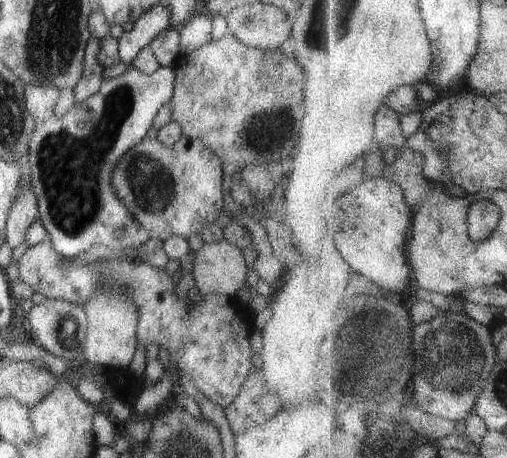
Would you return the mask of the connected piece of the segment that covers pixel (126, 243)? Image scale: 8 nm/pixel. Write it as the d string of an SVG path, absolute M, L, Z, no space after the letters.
M130 62L131 67L128 67L126 71L122 71L120 75L112 77L106 81L100 83L99 89L92 95L88 97L85 101L80 101L80 103L74 103L71 109L60 118L56 118L54 115L50 115L45 121L42 121L40 124L35 125L35 129L32 131L32 134L29 138L28 147L28 169L30 170L30 181L29 185L31 186L32 192L36 197L37 202L37 215L39 216L39 221L44 227L45 233L50 237L50 244L52 249L64 258L72 258L80 255L80 253L86 252L89 247L94 245L104 245L104 247L110 247L110 249L126 249L129 247L140 247L146 239L145 230L138 225L134 220L134 217L128 213L124 208L124 205L118 201L117 197L114 196L110 186L110 177L111 170L114 168L114 165L117 164L119 158L125 154L127 150L133 148L133 146L141 141L143 138L149 136L151 126L156 116L156 113L161 109L162 105L168 103L171 99L173 93L173 80L174 80L174 68L167 66L160 66L152 74L140 73L136 67Z

